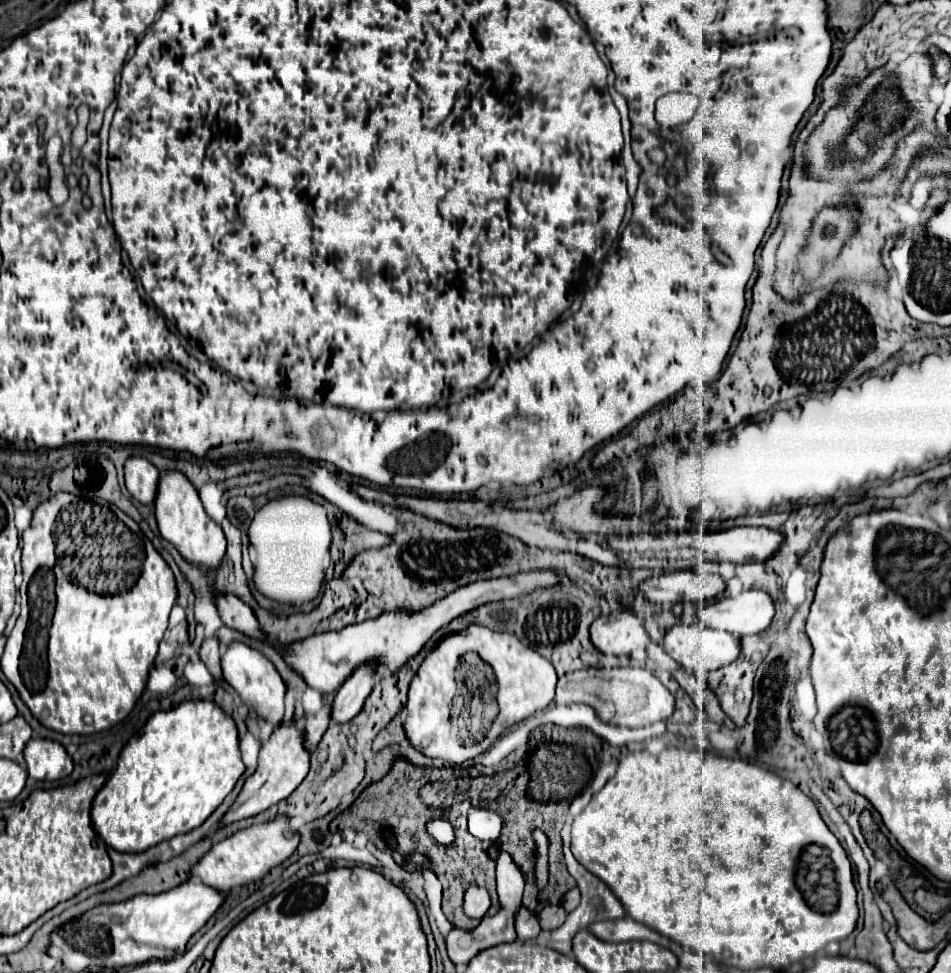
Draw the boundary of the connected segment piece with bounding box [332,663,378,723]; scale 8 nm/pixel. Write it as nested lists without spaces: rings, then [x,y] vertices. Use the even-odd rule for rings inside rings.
[[[362,663],[362,667],[358,667],[344,681],[344,685],[336,691],[332,701],[332,719],[336,719],[338,723],[346,723],[362,711],[364,701],[368,699],[378,681],[376,669],[378,669],[376,663]]]

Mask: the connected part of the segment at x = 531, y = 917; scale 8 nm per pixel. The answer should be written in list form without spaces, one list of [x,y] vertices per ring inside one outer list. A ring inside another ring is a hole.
[[[520,905],[516,909],[516,933],[518,933],[518,941],[526,941],[526,939],[534,939],[540,933],[540,925],[534,913],[530,913],[524,905]]]

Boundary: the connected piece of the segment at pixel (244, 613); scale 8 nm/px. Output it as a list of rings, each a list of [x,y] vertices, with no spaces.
[[[214,595],[214,599],[216,599],[214,603],[218,615],[226,627],[238,629],[250,637],[258,637],[258,639],[264,637],[258,627],[258,621],[254,619],[252,609],[242,599],[238,599],[236,595]]]

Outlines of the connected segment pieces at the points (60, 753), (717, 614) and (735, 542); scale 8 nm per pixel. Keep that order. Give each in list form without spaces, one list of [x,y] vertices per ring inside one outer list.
[[[30,739],[24,749],[28,775],[38,781],[56,781],[72,773],[72,757],[52,739]]]
[[[744,591],[736,597],[724,597],[698,613],[698,619],[706,627],[730,631],[738,637],[764,631],[772,617],[774,603],[764,591]]]
[[[732,527],[708,533],[710,561],[762,563],[782,543],[782,533],[766,527]]]

